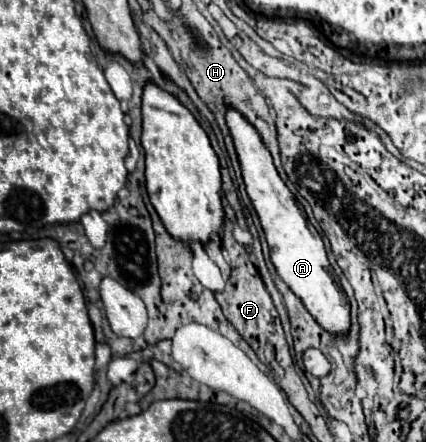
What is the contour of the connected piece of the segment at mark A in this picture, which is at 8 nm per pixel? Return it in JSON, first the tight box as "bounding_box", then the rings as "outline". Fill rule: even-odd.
{"bounding_box":[225,110,351,338],"outline":[[[229,110],[225,118],[235,142],[247,194],[263,226],[265,240],[269,244],[271,262],[277,274],[291,288],[291,292],[305,304],[307,312],[315,318],[315,322],[319,322],[319,326],[323,326],[323,330],[335,334],[335,338],[345,338],[351,326],[351,308],[339,278],[333,274],[319,232],[307,220],[303,206],[295,200],[295,196],[289,192],[285,182],[277,174],[271,152],[265,148],[255,128],[235,110]]]}

